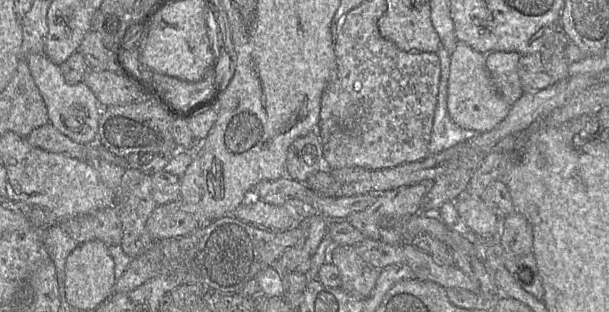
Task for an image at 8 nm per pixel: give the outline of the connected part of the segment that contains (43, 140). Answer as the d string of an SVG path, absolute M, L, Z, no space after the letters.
M50 122L34 129L26 137L26 140L32 147L87 161L87 145L72 141L59 132Z

